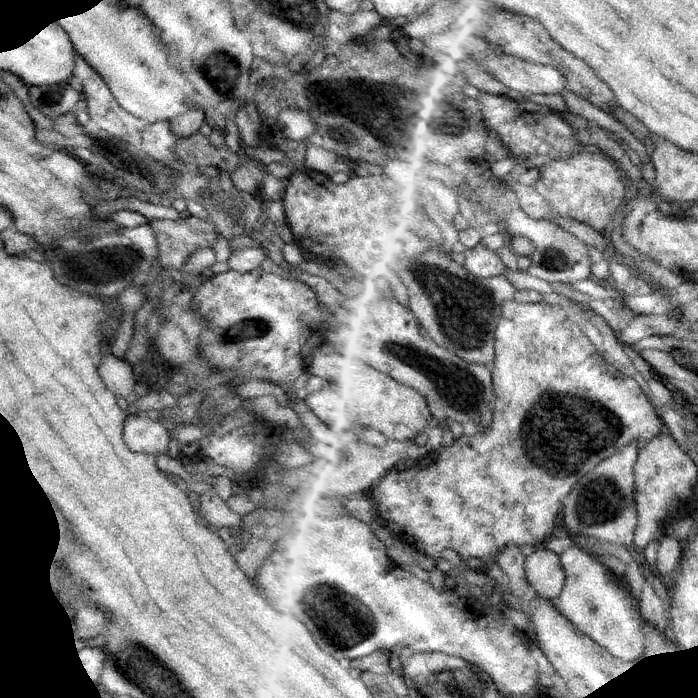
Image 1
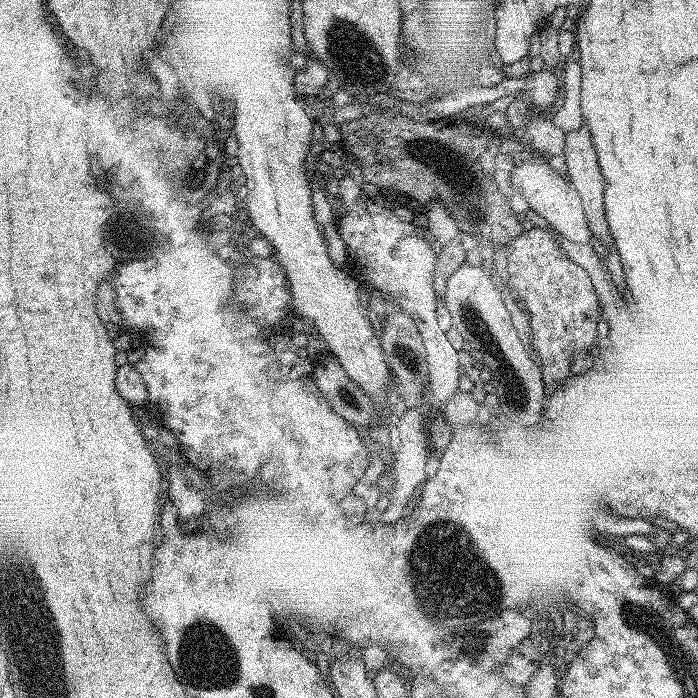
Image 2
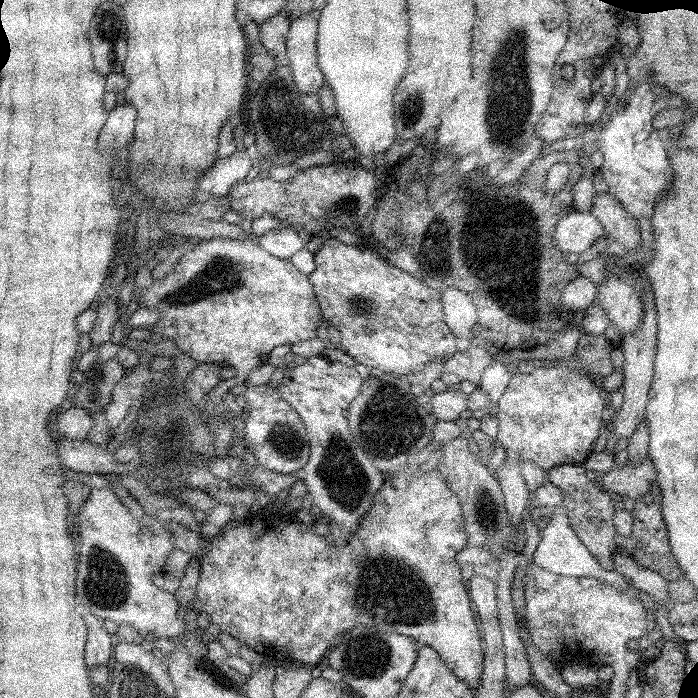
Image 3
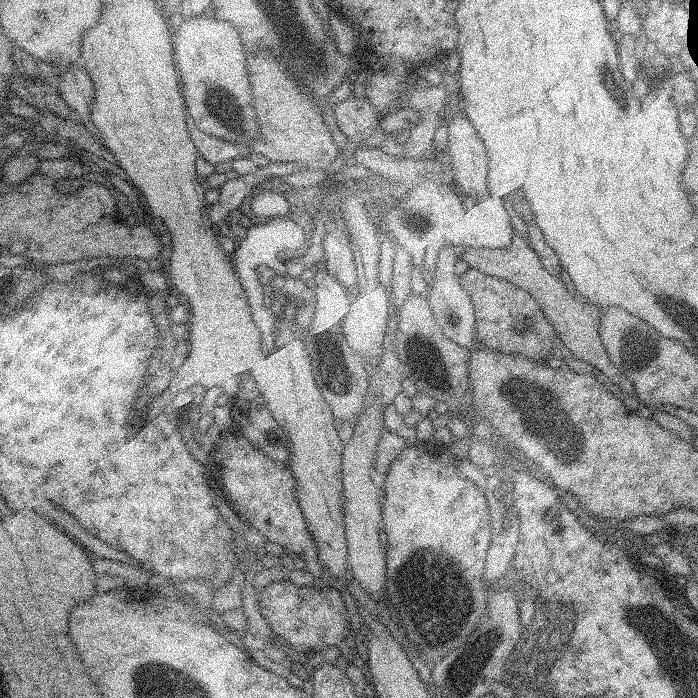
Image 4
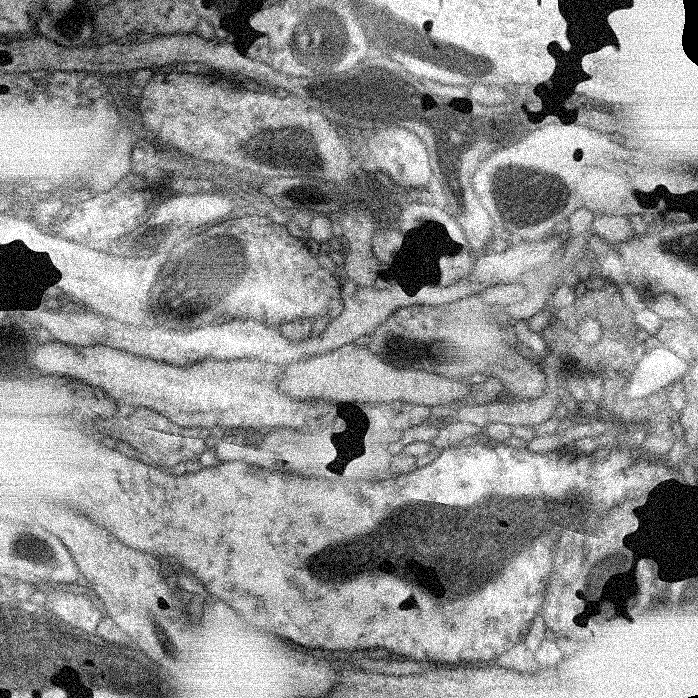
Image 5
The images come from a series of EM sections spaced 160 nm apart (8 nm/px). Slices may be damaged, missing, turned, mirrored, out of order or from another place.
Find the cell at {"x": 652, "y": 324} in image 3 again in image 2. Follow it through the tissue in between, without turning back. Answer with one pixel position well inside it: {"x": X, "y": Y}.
{"x": 579, "y": 155}

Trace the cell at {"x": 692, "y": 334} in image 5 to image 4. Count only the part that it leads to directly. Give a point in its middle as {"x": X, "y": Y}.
{"x": 213, "y": 150}

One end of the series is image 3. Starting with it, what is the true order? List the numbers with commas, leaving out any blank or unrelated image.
3, 1, 2, 4, 5

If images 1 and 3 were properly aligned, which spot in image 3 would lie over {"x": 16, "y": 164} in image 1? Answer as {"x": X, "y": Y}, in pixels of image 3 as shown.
{"x": 190, "y": 29}

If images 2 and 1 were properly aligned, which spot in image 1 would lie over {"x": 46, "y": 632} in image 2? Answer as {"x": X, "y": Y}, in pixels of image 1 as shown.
{"x": 177, "y": 682}

